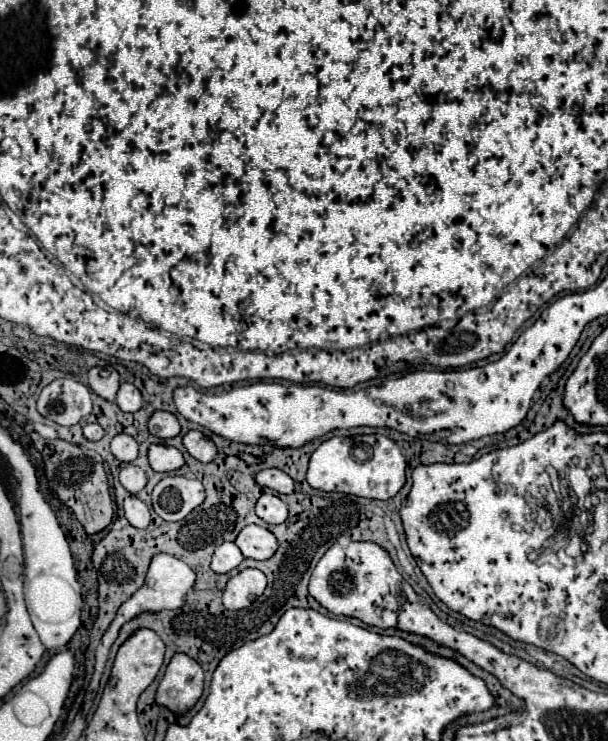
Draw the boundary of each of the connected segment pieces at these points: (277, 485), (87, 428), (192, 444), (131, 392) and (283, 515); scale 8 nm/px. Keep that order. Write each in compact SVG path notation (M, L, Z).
M279 468L261 470L259 474L255 474L255 482L259 486L271 488L273 492L279 492L279 494L291 494L293 492L293 480Z
M83 424L83 436L91 442L103 438L103 428L99 424Z
M199 430L187 432L187 434L183 436L183 446L185 446L185 450L187 450L193 458L197 458L199 462L211 462L211 460L215 460L215 456L217 456L215 444L213 444L209 438L205 438Z
M123 382L119 392L117 392L117 406L123 410L123 412L137 412L141 406L143 406L143 398L141 398L141 392L129 384L129 382Z
M267 492L257 500L255 512L267 524L283 524L287 520L287 504L279 500L275 494Z

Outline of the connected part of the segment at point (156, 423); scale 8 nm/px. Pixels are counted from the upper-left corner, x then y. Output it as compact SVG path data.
M155 412L151 418L149 418L149 432L161 440L167 440L167 438L175 438L179 434L179 422L173 414L169 412Z

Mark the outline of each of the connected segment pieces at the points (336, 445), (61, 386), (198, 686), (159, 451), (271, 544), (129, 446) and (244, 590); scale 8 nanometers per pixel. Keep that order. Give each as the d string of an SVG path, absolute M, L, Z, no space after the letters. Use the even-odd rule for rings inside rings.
M355 436L355 438L329 438L311 456L307 482L325 492L343 492L363 498L389 500L405 484L405 458L399 446L387 436Z
M73 378L53 380L43 388L37 410L59 426L75 426L91 414L89 388Z
M175 654L159 682L155 704L185 716L203 694L203 670L185 654Z
M151 444L149 448L149 466L155 472L175 472L185 464L183 454L173 448L173 446L165 446L165 444Z
M257 524L245 526L239 532L235 544L239 546L245 558L253 558L253 560L267 560L277 550L277 538L267 528L261 528Z
M117 434L111 440L111 452L119 462L133 462L137 458L137 442L129 434Z
M245 568L237 576L231 576L223 590L223 606L227 610L243 610L263 594L267 578L261 570Z

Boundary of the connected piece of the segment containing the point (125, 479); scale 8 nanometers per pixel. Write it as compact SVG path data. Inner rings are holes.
M129 464L129 466L125 466L125 468L121 470L119 482L123 484L123 488L125 488L127 492L131 492L131 494L135 496L135 494L139 494L139 492L145 488L147 476L145 476L145 472L143 472L141 468Z

